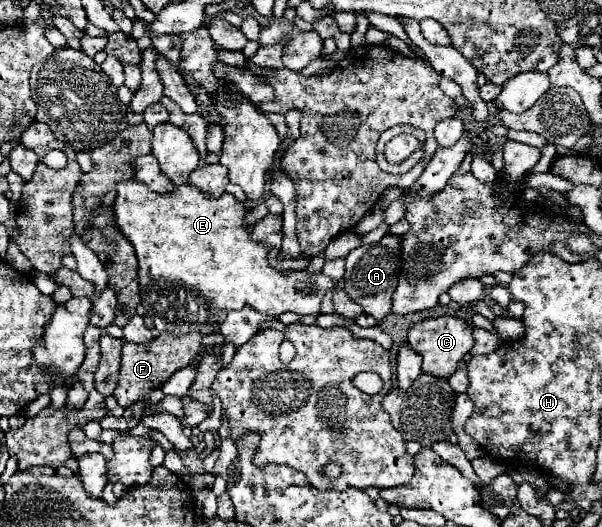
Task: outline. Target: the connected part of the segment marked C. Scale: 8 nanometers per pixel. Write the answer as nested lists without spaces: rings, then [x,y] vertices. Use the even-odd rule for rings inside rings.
[[[437,316],[427,318],[423,322],[417,322],[409,330],[409,346],[421,354],[423,358],[423,372],[437,376],[437,378],[449,378],[457,370],[457,362],[473,348],[473,334],[471,324],[457,316]]]

